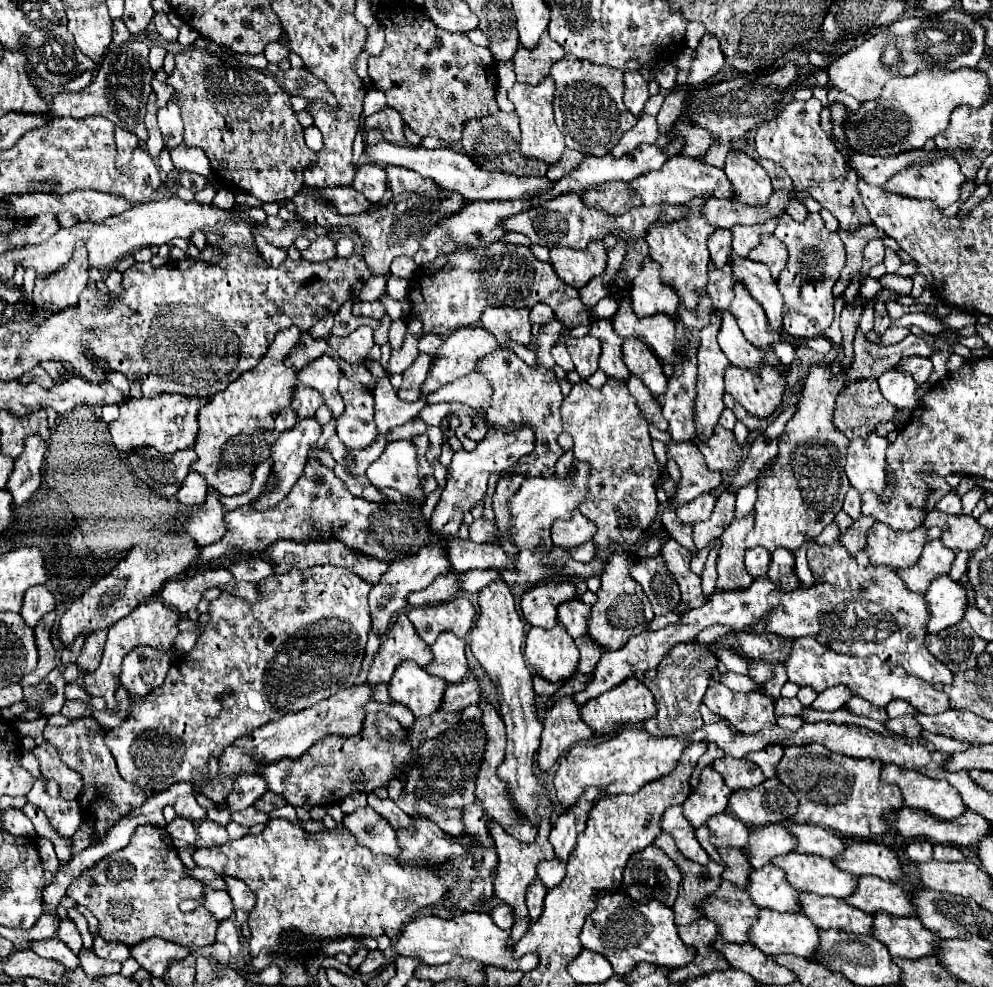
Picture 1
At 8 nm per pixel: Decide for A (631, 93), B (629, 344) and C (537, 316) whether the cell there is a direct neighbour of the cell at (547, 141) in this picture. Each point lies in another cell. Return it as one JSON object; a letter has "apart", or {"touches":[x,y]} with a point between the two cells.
{"A":"apart","B":"apart","C":"apart"}

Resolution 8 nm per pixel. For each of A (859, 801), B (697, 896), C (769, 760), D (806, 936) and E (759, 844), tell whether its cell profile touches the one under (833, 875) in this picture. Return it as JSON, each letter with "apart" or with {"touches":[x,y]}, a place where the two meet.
{"A":"apart","B":"apart","C":"apart","D":"apart","E":{"touches":[783,854]}}

